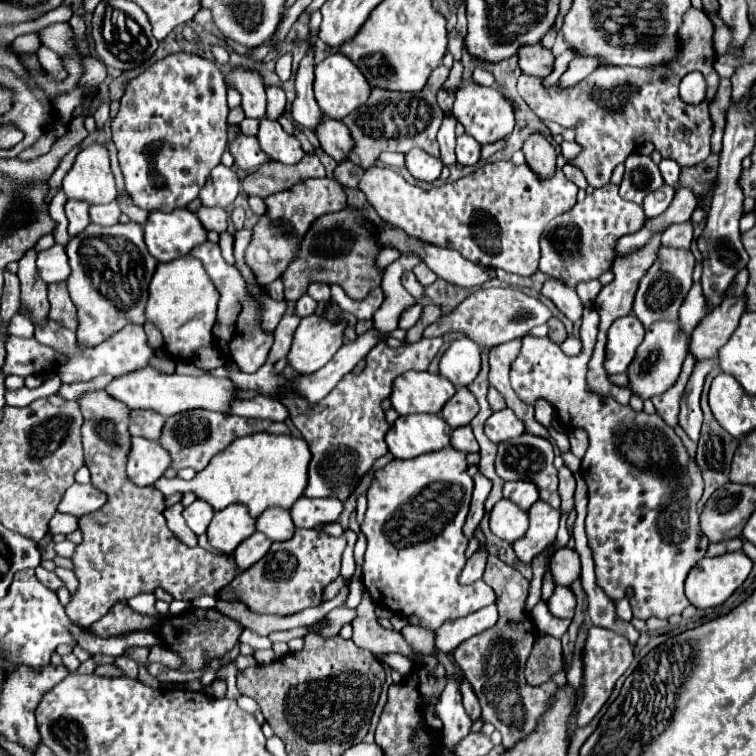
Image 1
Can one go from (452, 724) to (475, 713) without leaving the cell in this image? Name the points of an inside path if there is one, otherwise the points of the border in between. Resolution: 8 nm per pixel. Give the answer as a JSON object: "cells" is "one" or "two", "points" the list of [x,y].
{"cells":"two","points":[[465,677],[459,683],[459,691],[463,695],[465,711],[467,711],[470,720],[474,722]]}

